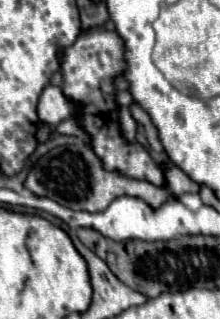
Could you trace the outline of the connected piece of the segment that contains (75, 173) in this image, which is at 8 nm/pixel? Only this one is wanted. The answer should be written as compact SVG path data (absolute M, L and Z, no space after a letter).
M74 143L74 145L56 147L52 151L48 151L46 155L42 155L38 159L38 163L34 163L28 169L24 187L38 197L50 197L52 201L58 201L64 207L70 207L76 211L90 211L90 213L106 209L110 205L110 201L114 201L114 197L120 197L120 195L138 197L138 199L146 201L150 207L160 207L168 197L178 197L182 193L198 193L198 189L200 189L200 185L194 183L178 167L166 169L166 181L168 181L166 187L156 187L148 181L130 179L116 171L104 171L98 157L86 143Z

